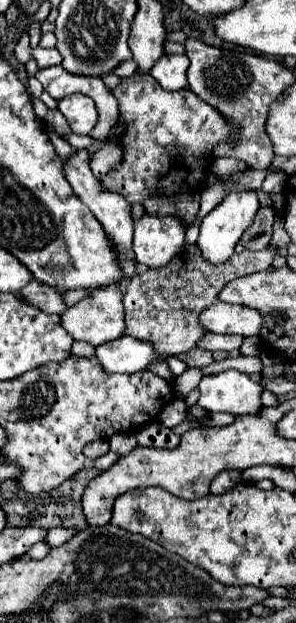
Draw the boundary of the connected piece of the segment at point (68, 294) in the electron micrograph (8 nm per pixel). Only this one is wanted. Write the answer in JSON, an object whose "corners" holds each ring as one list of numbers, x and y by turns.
{"corners":[[87,289,80,290,71,290,71,291,62,291,63,297,65,297,65,303,67,303,68,307,75,305,76,303,83,300,83,297,87,297,87,295,91,295]]}

